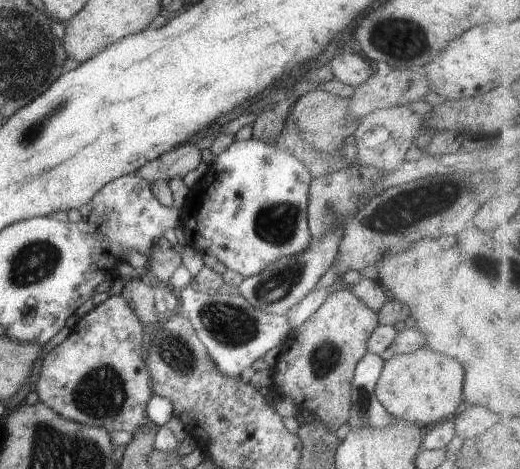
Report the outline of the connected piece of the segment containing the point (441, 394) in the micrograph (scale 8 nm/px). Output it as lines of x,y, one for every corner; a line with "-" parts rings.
424,346
411,353
392,355
383,361
374,394
393,418
426,428
452,418
463,406
463,376
464,370
454,358

